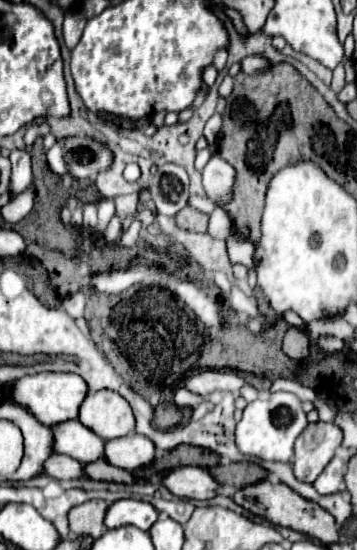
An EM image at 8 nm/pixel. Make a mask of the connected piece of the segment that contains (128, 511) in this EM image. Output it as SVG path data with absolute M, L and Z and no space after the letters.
M120 499L114 505L110 505L104 523L108 529L134 525L142 531L150 531L156 519L158 519L158 511L150 503L136 501L136 499Z

